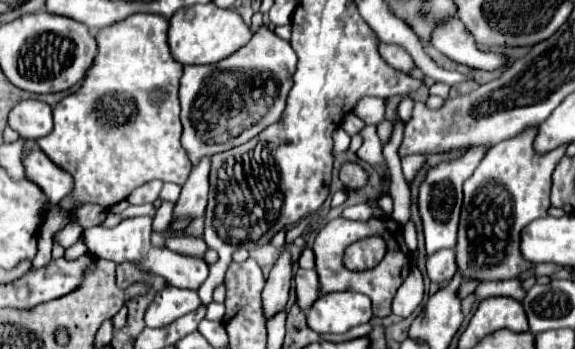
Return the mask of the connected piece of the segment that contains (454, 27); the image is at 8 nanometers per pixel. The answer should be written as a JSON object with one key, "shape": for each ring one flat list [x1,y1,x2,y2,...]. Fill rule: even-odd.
{"shape":[[449,18,449,22,441,22,441,26,433,30,431,44,453,62,465,64,469,68,497,70,507,66,505,56,495,52,481,52,475,46,473,34,465,28,465,24,459,18]]}

